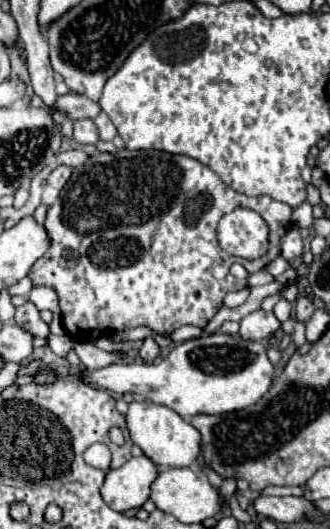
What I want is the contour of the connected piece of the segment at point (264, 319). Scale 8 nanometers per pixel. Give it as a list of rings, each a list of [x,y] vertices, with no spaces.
[[[262,309],[246,315],[240,321],[240,335],[250,341],[262,341],[270,339],[280,331],[280,321],[274,313],[266,313]]]

